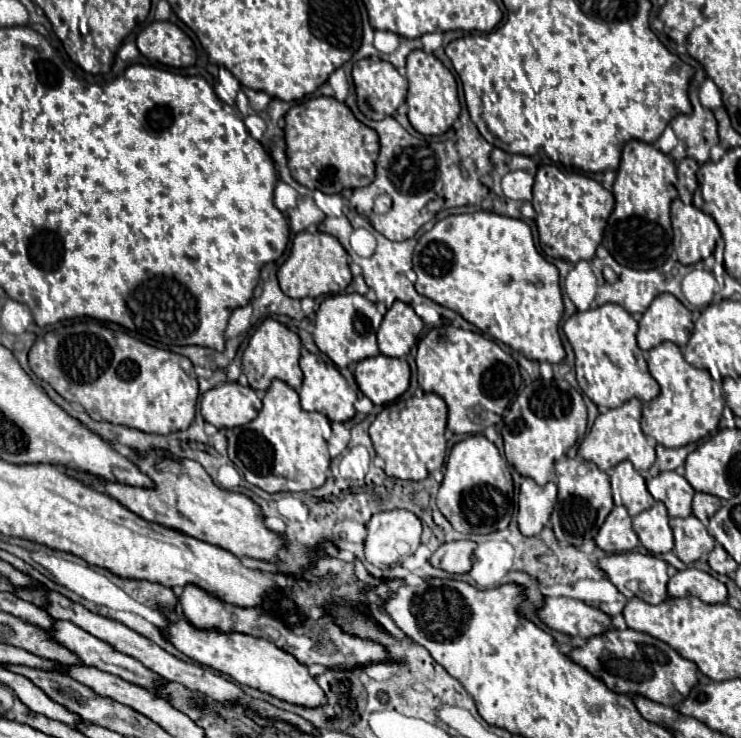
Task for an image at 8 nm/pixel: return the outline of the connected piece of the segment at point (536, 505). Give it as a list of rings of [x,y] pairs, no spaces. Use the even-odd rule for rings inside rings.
[[[533,479],[521,483],[518,496],[518,528],[525,537],[537,535],[547,523],[553,507],[557,503],[557,485],[537,485]]]

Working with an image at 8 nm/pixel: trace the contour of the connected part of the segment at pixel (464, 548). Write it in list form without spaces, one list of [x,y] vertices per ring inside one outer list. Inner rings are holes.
[[[473,541],[443,543],[431,555],[431,563],[449,573],[467,573],[473,565],[473,549],[475,547],[477,547],[477,543],[473,543]]]

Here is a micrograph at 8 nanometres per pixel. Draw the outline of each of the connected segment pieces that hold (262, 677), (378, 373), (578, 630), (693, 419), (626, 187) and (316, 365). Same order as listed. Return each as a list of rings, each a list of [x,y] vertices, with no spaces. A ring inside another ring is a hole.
[[[177,617],[177,621],[169,621],[169,629],[165,629],[163,633],[189,659],[211,667],[213,671],[229,675],[239,685],[259,689],[261,693],[269,693],[281,701],[301,705],[307,709],[327,705],[327,695],[317,685],[315,677],[309,675],[309,669],[271,641],[249,637],[243,633],[217,633],[195,629],[183,617]]]
[[[369,357],[357,363],[355,379],[363,395],[375,405],[385,405],[401,397],[409,387],[409,365],[395,357]]]
[[[545,597],[545,607],[539,611],[539,617],[555,631],[567,633],[571,637],[595,637],[605,633],[605,629],[615,629],[611,623],[611,617],[607,613],[603,613],[597,607],[591,607],[579,599],[571,599],[571,597]]]
[[[665,341],[649,351],[649,371],[661,387],[661,393],[643,405],[641,429],[647,437],[653,437],[663,447],[683,447],[695,443],[719,425],[725,401],[722,397],[722,383],[713,381],[705,369],[697,369],[683,359],[681,349]]]
[[[629,141],[623,147],[621,165],[613,185],[615,209],[607,221],[603,235],[603,247],[619,265],[645,271],[663,265],[671,257],[673,231],[669,205],[677,197],[675,181],[677,169],[669,155],[643,141]]]
[[[310,352],[303,354],[299,360],[300,368],[303,369],[303,387],[299,391],[301,407],[305,411],[319,411],[329,421],[349,421],[355,415],[355,391],[349,389],[345,377],[339,373],[339,369],[325,357]]]

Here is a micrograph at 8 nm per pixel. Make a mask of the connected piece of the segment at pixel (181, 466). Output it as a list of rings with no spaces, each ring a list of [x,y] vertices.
[[[153,453],[153,455],[141,457],[141,461],[137,465],[143,473],[147,473],[153,479],[155,489],[109,483],[109,481],[93,479],[85,473],[83,473],[83,477],[87,481],[93,481],[93,483],[105,487],[105,491],[113,499],[117,499],[121,505],[125,505],[133,513],[141,515],[143,519],[171,527],[171,529],[177,529],[185,535],[207,541],[211,545],[223,547],[237,557],[271,561],[277,557],[279,549],[285,547],[285,539],[281,535],[273,533],[271,529],[267,529],[263,515],[261,515],[261,509],[253,499],[249,499],[243,493],[219,489],[197,461],[183,459],[177,463],[167,455]]]

